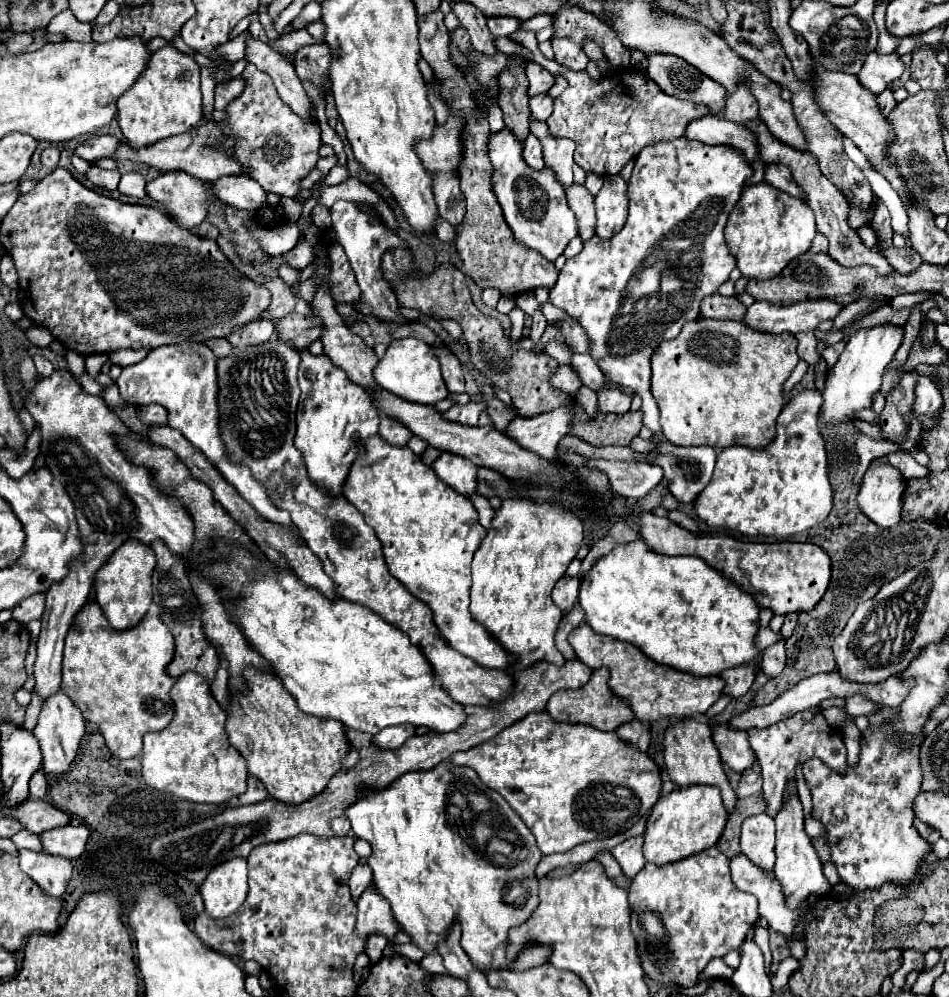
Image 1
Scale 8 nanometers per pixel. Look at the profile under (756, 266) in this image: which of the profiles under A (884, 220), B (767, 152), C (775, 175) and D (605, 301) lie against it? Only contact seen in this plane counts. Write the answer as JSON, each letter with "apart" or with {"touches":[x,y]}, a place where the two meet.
{"A":"apart","B":{"touches":[813,214]},"C":{"touches":[783,190]},"D":{"touches":[725,224]}}

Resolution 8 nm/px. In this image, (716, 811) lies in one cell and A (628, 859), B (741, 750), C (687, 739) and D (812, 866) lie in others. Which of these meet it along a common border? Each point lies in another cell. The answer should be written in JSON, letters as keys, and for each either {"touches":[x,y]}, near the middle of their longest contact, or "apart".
{"A":{"touches":[641,849]},"B":"apart","C":{"touches":[709,785]},"D":"apart"}

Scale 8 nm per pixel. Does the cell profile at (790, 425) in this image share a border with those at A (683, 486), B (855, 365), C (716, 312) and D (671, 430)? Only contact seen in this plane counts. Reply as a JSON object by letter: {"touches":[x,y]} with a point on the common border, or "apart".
{"A":{"touches":[711,476]},"B":{"touches":[822,402]},"C":"apart","D":{"touches":[761,446]}}

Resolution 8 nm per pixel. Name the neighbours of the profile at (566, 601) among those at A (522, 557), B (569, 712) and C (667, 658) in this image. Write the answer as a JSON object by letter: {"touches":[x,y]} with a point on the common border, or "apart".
{"A":{"touches":[551,596]},"B":"apart","C":{"touches":[578,590]}}

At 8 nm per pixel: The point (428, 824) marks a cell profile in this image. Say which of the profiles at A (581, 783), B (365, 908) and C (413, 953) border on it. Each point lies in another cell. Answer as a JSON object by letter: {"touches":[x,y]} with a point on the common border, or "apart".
{"A":{"touches":[502,798]},"B":{"touches":[388,904]},"C":{"touches":[418,948]}}

